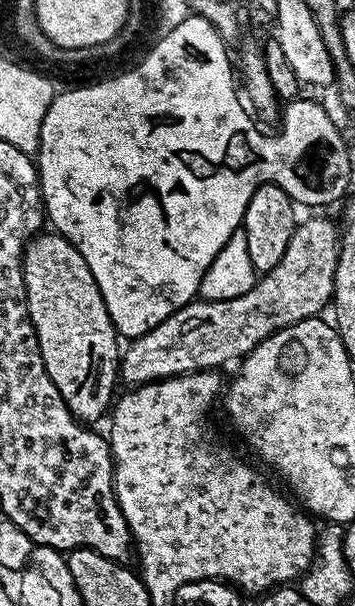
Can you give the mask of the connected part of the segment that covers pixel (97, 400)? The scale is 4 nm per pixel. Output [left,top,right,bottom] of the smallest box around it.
[24,232,122,424]

